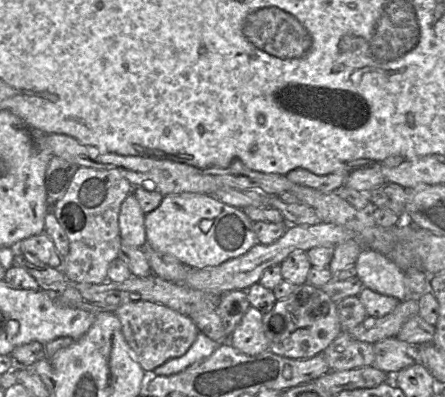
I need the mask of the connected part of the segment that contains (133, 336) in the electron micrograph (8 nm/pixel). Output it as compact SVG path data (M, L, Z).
M139 300L124 304L114 314L121 323L128 345L145 372L153 371L167 360L185 354L200 332L189 316L150 301Z

